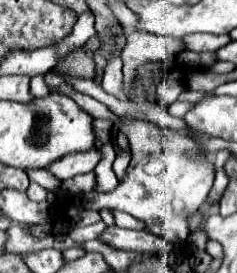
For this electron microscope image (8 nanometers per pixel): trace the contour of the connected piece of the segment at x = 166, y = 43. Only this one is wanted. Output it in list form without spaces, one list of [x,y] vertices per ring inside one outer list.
[[[142,31],[128,35],[128,43],[121,52],[124,87],[130,89],[134,69],[140,67],[144,61],[170,59],[180,55],[182,51],[186,51],[186,43],[180,37],[160,37]]]

